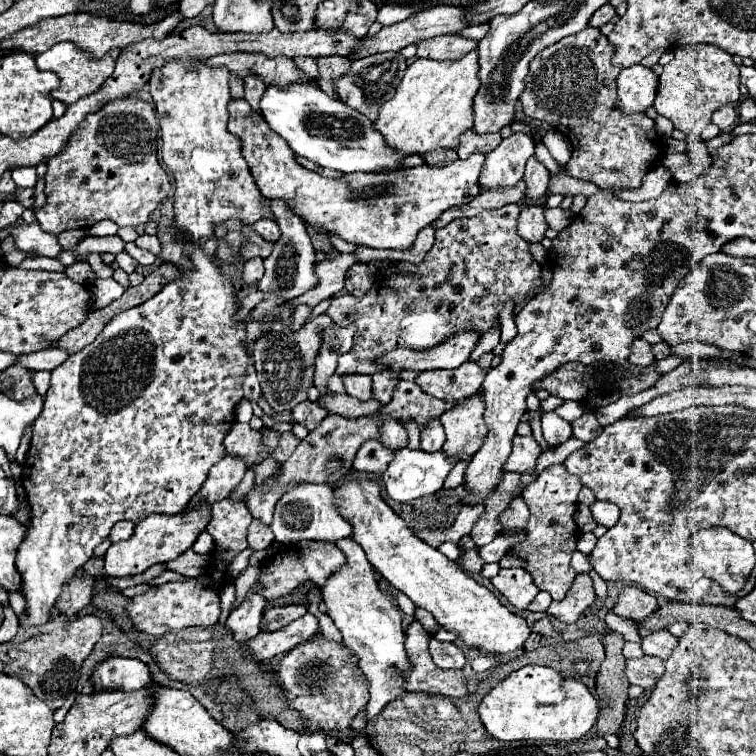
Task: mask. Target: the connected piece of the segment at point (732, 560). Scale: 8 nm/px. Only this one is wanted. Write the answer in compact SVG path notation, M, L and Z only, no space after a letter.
M711 527L711 529L697 531L691 537L691 547L693 547L693 553L701 559L701 569L705 573L705 577L717 581L725 593L737 595L745 587L745 583L755 567L755 553L753 553L751 541L735 535L729 529L723 529L723 527L713 529Z

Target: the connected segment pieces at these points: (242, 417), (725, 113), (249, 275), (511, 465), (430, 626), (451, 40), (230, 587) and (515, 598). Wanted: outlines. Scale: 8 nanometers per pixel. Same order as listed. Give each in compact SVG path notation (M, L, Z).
M247 401L237 403L237 407L235 407L235 419L237 419L239 423L249 423L249 419L251 419L251 417L253 417L251 403L247 403Z
M721 107L721 109L715 111L715 115L713 115L713 123L715 123L721 131L729 129L729 127L735 123L735 119L737 119L735 107Z
M253 257L253 259L245 261L245 265L243 265L243 281L249 283L251 287L255 287L261 277L263 277L263 259Z
M515 435L513 451L505 463L505 469L515 471L515 473L533 473L535 463L541 453L543 453L543 449L539 447L539 443L535 441L533 435L529 435L529 437Z
M417 609L417 613L415 613L415 619L417 619L417 621L419 621L419 623L421 623L421 625L423 625L423 627L425 627L425 629L431 633L431 635L435 635L435 633L441 629L441 627L437 625L437 621L435 621L435 619L429 615L429 611Z
M439 35L417 43L417 57L435 61L455 61L477 49L477 45L477 41L465 39L461 35Z
M227 583L223 586L223 589L219 592L221 601L221 615L218 622L221 625L225 625L226 620L230 614L231 608L236 600L235 587L233 583Z
M501 569L499 575L491 579L491 583L515 609L527 609L527 605L539 593L525 569Z

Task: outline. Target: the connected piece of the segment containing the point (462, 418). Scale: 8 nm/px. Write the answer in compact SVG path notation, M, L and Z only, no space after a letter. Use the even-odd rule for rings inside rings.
M471 395L451 411L441 415L447 441L443 453L457 461L469 461L487 437L487 425L483 421L483 395Z

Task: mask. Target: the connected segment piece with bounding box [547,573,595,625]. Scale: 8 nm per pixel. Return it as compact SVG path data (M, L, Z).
M587 573L577 575L571 591L567 593L567 597L559 603L551 603L547 613L553 615L555 619L559 619L561 623L577 623L577 619L581 617L581 613L591 607L595 601L595 591L593 591L593 581Z

